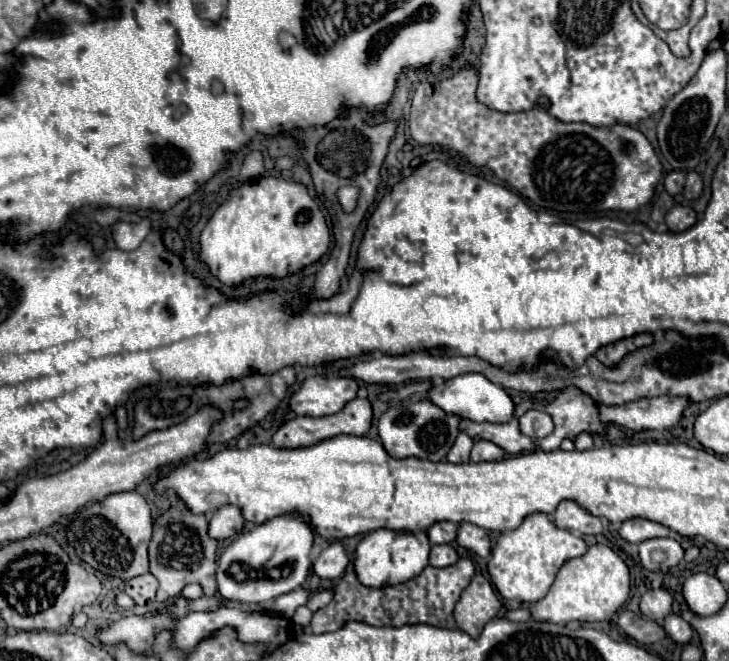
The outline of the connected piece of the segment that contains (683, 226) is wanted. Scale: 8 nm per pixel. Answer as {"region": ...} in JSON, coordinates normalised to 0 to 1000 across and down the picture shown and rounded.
{"region":[[[926,310],[915,328],[912,328],[912,337],[918,343],[920,352],[934,352],[934,349],[942,349],[945,343],[951,343],[956,334],[956,325],[948,313],[937,313],[937,310]]]}

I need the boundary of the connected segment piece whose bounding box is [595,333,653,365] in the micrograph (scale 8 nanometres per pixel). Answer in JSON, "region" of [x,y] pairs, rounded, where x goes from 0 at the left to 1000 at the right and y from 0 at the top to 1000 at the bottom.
{"region":[[[879,504],[879,507],[871,507],[871,510],[860,510],[860,513],[852,513],[846,519],[838,519],[838,522],[830,522],[824,525],[816,540],[830,549],[830,552],[844,552],[849,549],[860,534],[877,528],[877,525],[885,525],[885,522],[893,522],[896,519],[896,507],[893,504]]]}

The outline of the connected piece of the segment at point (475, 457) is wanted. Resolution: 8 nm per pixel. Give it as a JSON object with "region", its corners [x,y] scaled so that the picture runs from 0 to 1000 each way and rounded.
{"region":[[[652,667],[646,682],[646,697],[684,697],[693,691],[693,682],[674,667]]]}

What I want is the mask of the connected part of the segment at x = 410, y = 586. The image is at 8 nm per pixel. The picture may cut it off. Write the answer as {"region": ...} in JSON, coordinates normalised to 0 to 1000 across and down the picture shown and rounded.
{"region":[[[630,846],[624,855],[599,861],[599,858],[583,858],[580,867],[558,882],[534,885],[534,888],[501,888],[492,882],[487,864],[476,864],[457,888],[457,906],[449,918],[438,921],[429,930],[427,952],[429,958],[446,958],[468,952],[476,939],[495,939],[512,949],[553,949],[553,946],[569,946],[569,943],[586,943],[594,949],[610,949],[624,952],[621,936],[621,918],[630,909],[632,894],[643,885],[646,873],[652,867],[652,858],[643,846]]]}

